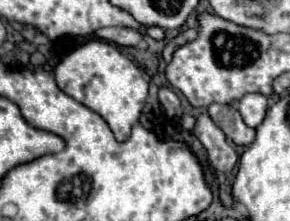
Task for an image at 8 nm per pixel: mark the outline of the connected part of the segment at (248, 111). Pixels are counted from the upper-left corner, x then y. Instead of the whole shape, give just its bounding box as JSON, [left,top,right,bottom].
[238,93,268,127]

